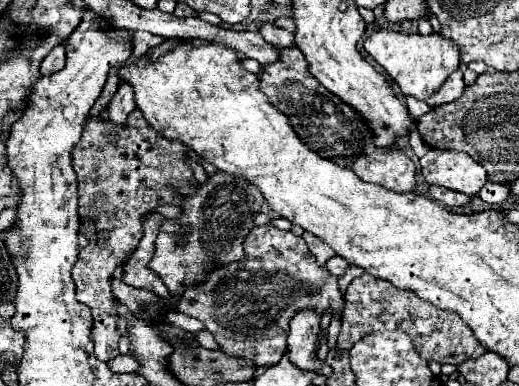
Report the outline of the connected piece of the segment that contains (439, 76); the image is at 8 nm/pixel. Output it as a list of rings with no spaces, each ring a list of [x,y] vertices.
[[[377,30],[373,32],[363,48],[385,68],[385,72],[399,84],[405,96],[413,96],[417,100],[431,98],[453,74],[459,70],[459,50],[457,46],[443,38],[441,34],[421,36],[417,32],[391,32],[391,30]]]

